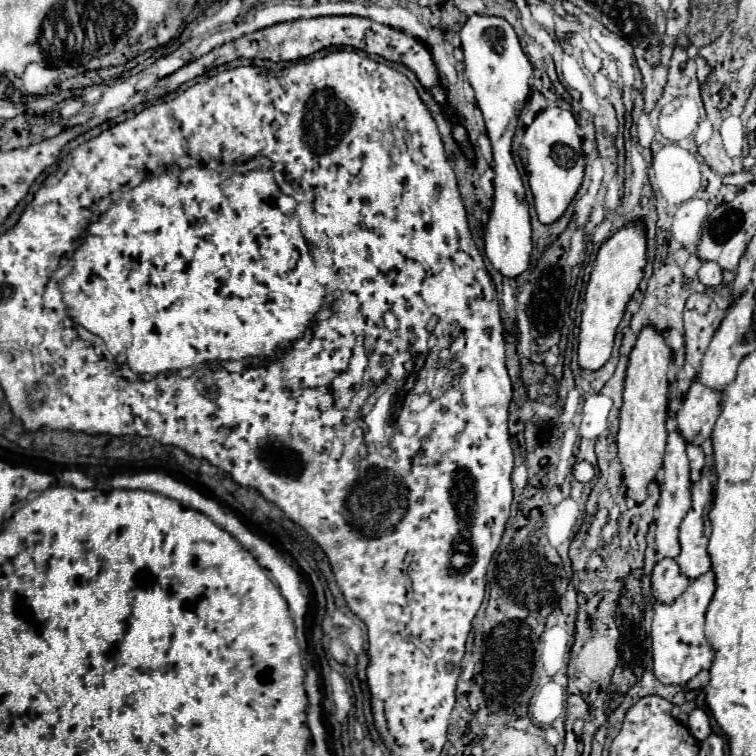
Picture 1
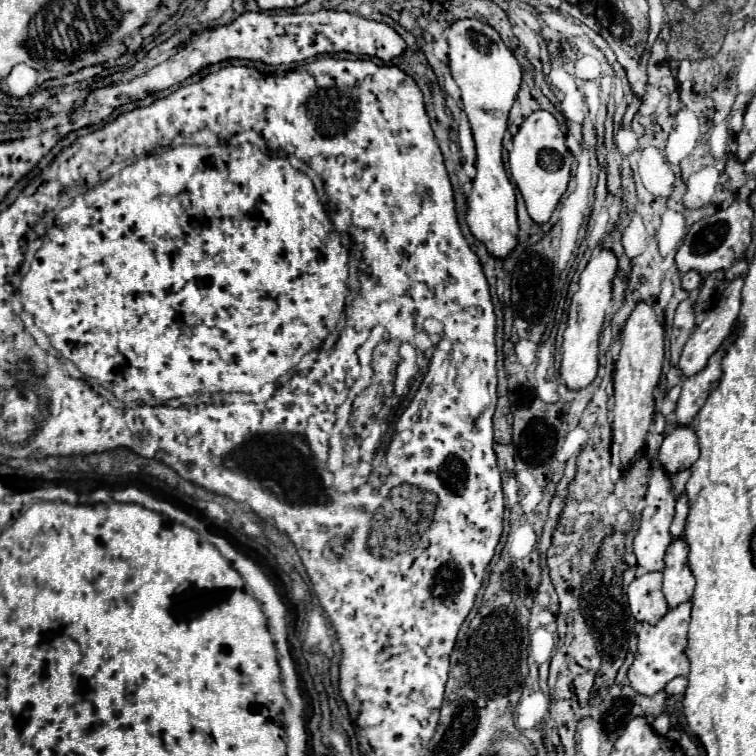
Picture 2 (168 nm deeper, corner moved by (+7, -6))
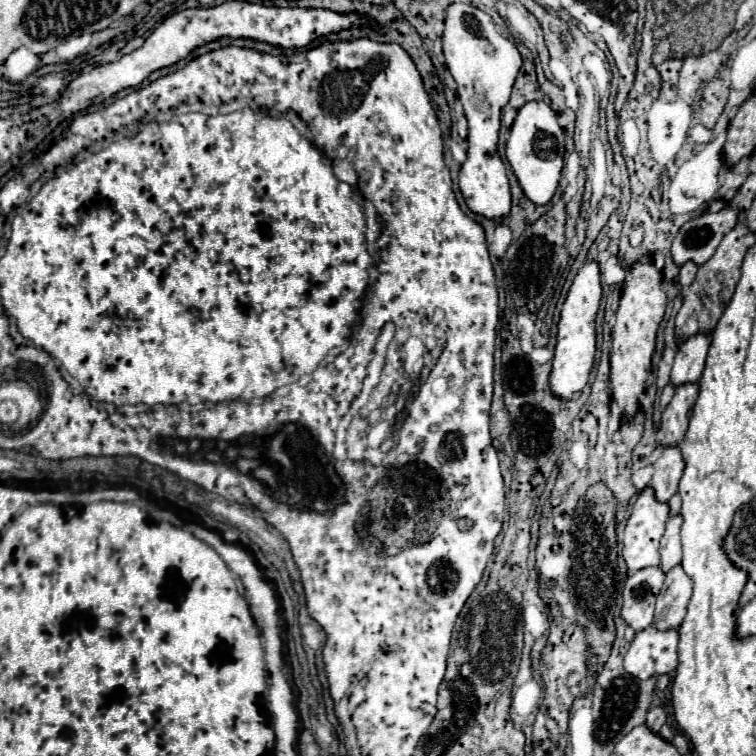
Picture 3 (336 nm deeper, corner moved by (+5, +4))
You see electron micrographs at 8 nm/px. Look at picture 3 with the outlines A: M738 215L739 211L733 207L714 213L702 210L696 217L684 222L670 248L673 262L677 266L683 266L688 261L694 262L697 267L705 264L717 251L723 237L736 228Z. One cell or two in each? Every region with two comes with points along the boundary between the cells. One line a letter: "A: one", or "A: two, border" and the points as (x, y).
A: one

